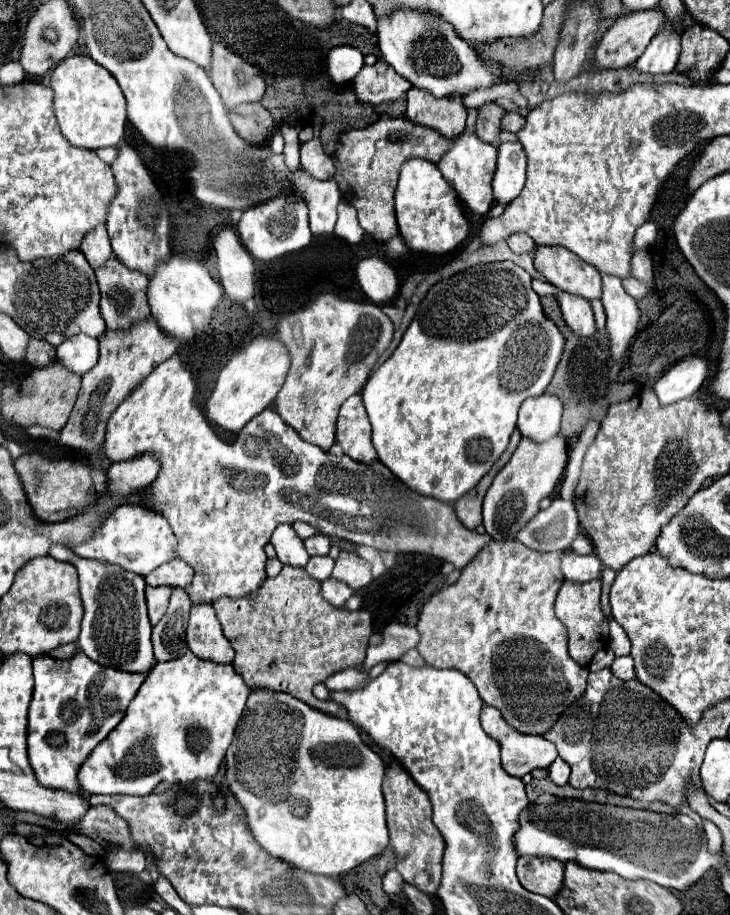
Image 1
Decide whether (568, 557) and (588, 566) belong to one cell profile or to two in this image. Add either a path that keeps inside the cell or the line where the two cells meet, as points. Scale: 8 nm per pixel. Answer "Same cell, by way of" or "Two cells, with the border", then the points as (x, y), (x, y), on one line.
Same cell, by way of (573, 570)

